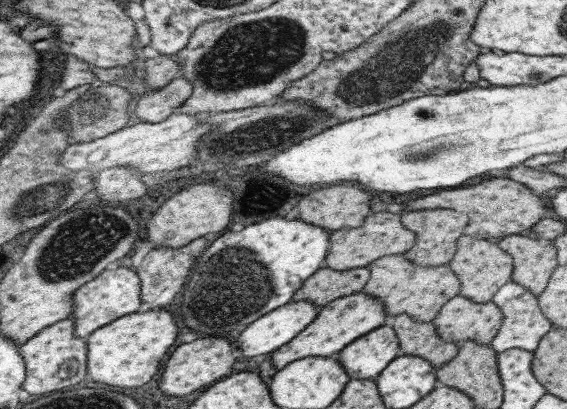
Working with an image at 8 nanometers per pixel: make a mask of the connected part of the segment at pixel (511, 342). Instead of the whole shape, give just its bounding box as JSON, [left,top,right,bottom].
[489,281,551,354]

